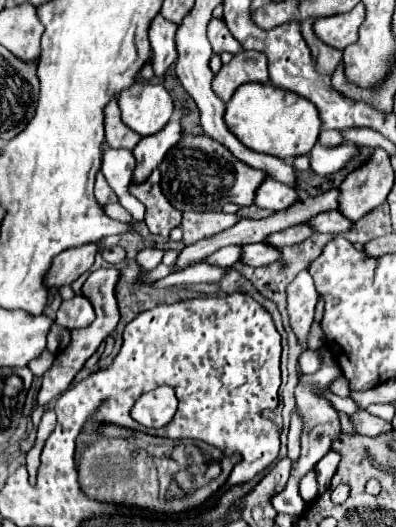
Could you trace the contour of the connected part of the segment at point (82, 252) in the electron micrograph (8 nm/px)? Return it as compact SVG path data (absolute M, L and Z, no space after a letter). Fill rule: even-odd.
M90 242L76 248L68 248L66 252L58 254L52 262L50 274L46 276L46 286L60 288L64 284L72 284L78 276L82 276L86 270L92 268L96 252L98 244Z

